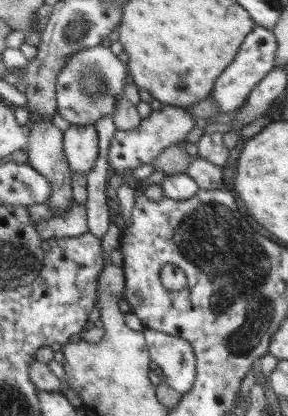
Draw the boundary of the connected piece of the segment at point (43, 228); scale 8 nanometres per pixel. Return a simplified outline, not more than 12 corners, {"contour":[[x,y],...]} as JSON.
{"contour":[[47,203],[27,210],[43,240],[88,231],[86,205],[57,216]]}

